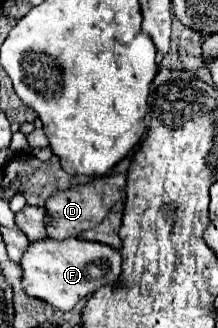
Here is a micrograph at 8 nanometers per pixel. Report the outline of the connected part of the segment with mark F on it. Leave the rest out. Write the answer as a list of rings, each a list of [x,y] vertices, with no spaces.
[[[48,238],[40,240],[36,244],[30,244],[22,256],[20,262],[24,270],[24,290],[30,296],[36,296],[62,312],[72,310],[78,300],[84,296],[92,296],[98,288],[110,286],[110,284],[120,284],[120,274],[122,274],[122,256],[120,250],[100,244],[100,242],[88,242],[88,240],[78,240],[78,238],[68,238],[64,242]]]

